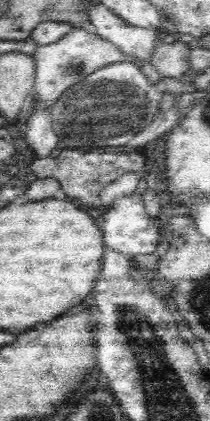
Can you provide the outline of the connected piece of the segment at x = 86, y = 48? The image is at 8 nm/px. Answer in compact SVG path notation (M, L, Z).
M74 27L64 38L57 40L54 44L39 46L32 55L36 63L33 96L30 98L31 101L26 102L21 120L29 112L29 106L34 101L42 101L51 106L62 91L82 80L84 76L99 71L108 64L116 64L116 62L124 60L124 56L111 42L104 40L98 34L87 32L81 27Z

